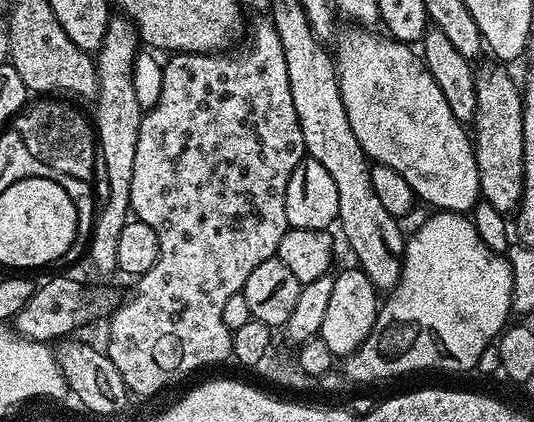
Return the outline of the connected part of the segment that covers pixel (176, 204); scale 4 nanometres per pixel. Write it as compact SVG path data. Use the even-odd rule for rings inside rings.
M264 18L252 28L252 37L245 48L224 50L219 54L211 52L181 52L171 57L172 61L164 64L162 74L162 98L153 108L141 115L140 127L164 128L153 140L145 139L142 147L134 154L134 178L130 178L130 208L135 219L146 222L154 234L158 234L158 258L146 274L136 281L136 293L125 299L112 313L108 324L108 345L106 351L110 362L122 374L122 382L128 387L129 393L140 396L152 396L163 390L167 384L175 382L179 376L187 372L196 372L207 364L220 364L232 355L232 331L222 322L222 309L230 294L244 291L246 278L262 262L273 259L278 250L278 242L282 242L282 234L289 230L286 218L286 186L290 186L290 174L305 159L304 139L298 126L298 114L294 114L294 98L290 98L290 78L286 78L286 54L282 54L282 42L278 42L278 30L272 25L271 19Z

